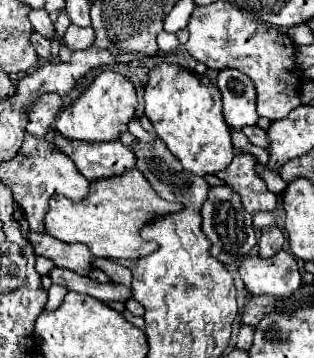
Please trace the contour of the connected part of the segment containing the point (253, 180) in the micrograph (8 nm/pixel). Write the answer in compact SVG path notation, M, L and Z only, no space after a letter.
M237 154L231 166L219 172L217 178L221 178L225 184L233 186L239 192L241 202L249 214L271 212L277 204L277 196L265 188L265 182L255 174L253 166L255 166L255 156Z

